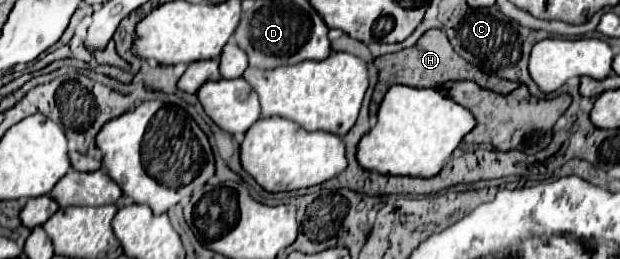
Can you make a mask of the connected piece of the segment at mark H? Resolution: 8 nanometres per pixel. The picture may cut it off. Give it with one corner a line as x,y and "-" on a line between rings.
430,29
426,31
418,41
416,45
408,47
408,49
402,49
398,53
390,53
390,55
382,55
382,57
376,57
374,59
374,65
378,67
378,83
374,87
374,93
372,93
372,111
376,113
384,93
392,87
392,85
410,85
410,87
438,87
446,81
474,81
476,85
480,85
482,89
490,89
490,91
496,91
496,93
510,93
518,87
518,83
514,81
502,81
498,77
490,77
486,73
482,73
480,69
474,69
470,63
462,61
454,49
450,49
450,43
446,41
446,35
442,35
440,29

